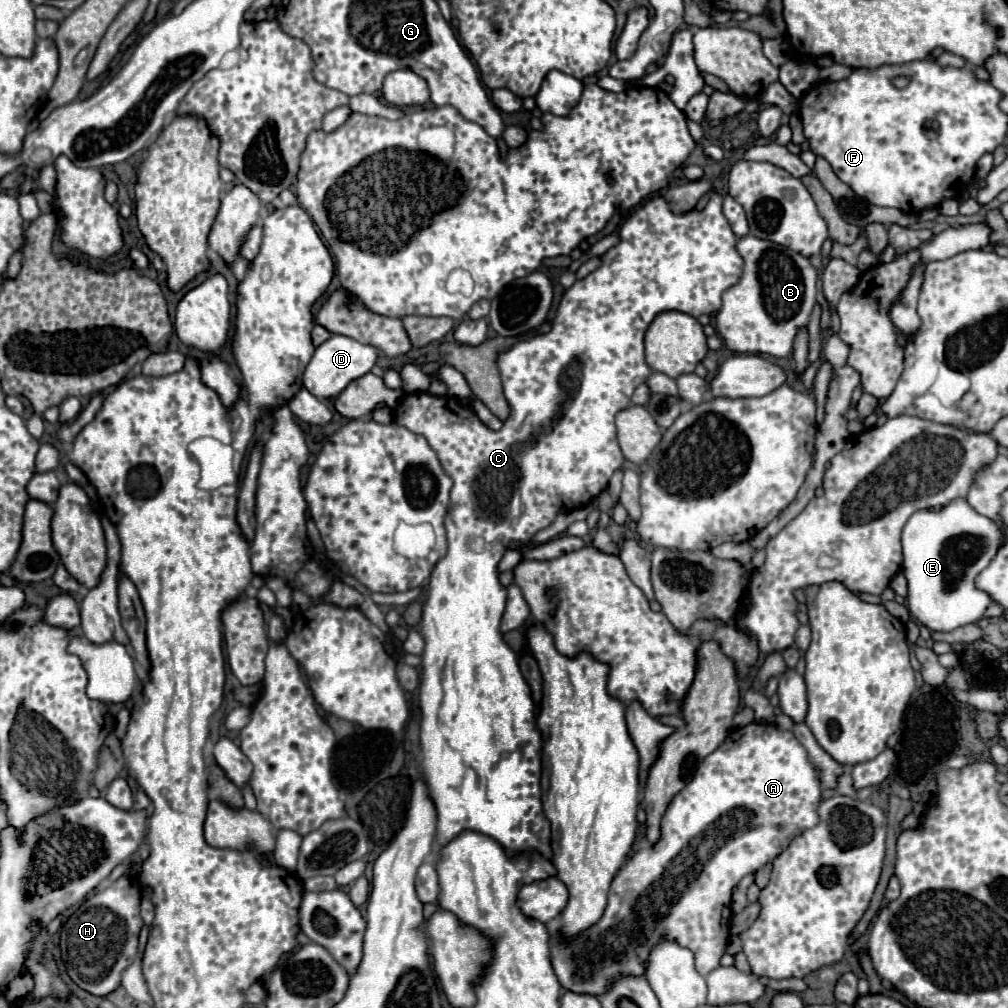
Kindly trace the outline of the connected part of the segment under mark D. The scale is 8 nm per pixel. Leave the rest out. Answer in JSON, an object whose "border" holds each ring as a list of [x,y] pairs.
{"border":[[[335,334],[315,350],[303,374],[303,386],[319,400],[335,398],[351,380],[361,378],[363,374],[371,372],[371,368],[377,364],[377,358],[379,358],[379,350],[375,346],[361,344],[355,338]]]}

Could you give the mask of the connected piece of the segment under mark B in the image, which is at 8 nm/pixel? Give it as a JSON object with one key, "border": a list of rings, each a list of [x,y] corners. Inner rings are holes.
{"border":[[[755,236],[741,238],[737,250],[745,260],[743,276],[723,294],[723,306],[715,316],[717,334],[733,352],[789,358],[795,336],[809,324],[815,306],[817,270],[809,258]]]}

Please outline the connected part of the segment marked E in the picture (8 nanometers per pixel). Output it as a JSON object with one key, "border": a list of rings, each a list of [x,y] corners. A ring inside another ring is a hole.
{"border":[[[955,498],[939,510],[917,510],[907,520],[901,542],[911,616],[929,630],[941,632],[973,624],[985,616],[993,600],[975,586],[975,578],[991,564],[999,548],[1005,546],[1005,532],[991,518],[973,510],[965,498]]]}

